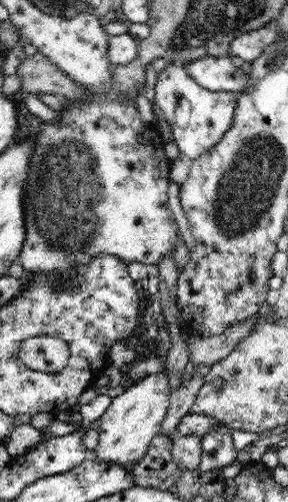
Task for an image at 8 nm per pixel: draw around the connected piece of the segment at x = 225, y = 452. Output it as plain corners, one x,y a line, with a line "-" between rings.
220,423
201,438
202,458
198,469
210,472
222,469
236,460
237,451
232,443
232,429

